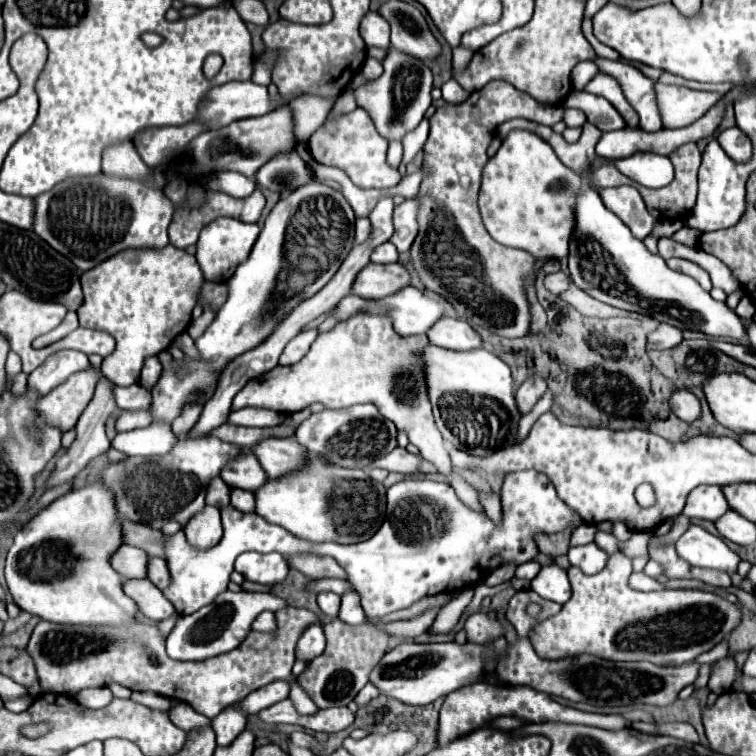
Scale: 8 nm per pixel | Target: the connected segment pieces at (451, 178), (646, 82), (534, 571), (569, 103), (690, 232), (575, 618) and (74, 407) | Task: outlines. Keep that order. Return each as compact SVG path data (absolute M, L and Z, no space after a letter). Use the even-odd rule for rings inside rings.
M490 81L484 89L472 93L470 99L466 99L464 103L460 103L460 105L444 105L444 107L438 107L436 113L430 117L430 135L428 135L428 141L426 141L426 145L424 145L424 149L422 149L422 151L424 151L424 163L422 163L422 167L424 167L428 173L426 173L426 177L422 179L420 191L418 191L418 195L416 195L416 201L420 203L420 215L418 215L420 231L418 231L418 235L416 235L414 243L412 243L412 249L410 249L412 265L414 265L414 269L416 269L416 273L418 273L420 281L422 281L422 285L424 285L426 289L430 289L430 291L442 295L446 301L450 301L450 303L454 305L454 309L458 311L460 317L464 317L464 319L466 319L468 323L472 323L472 325L478 325L478 327L488 329L490 333L496 333L496 335L500 335L500 337L522 337L522 335L526 335L526 333L530 331L530 311L528 311L528 301L526 301L526 291L524 291L524 277L526 277L526 275L534 275L534 263L536 263L536 259L534 259L530 253L522 251L522 249L512 249L512 247L504 247L504 245L496 243L496 241L488 235L488 231L486 231L486 227L484 227L484 223L482 223L482 219L480 219L480 211L478 211L478 189L480 189L480 181L482 181L482 169L484 169L484 165L486 165L486 161L488 161L486 149L488 149L492 137L496 135L496 127L498 127L500 123L504 123L504 121L510 121L510 119L514 119L514 117L522 117L522 119L536 121L536 123L542 123L542 125L554 125L554 123L562 121L562 113L564 113L562 107L538 103L538 101L532 99L528 93L518 91L514 85L510 85L510 83L506 83L506 81Z
M596 57L592 61L600 67L600 73L608 73L620 83L624 97L640 117L640 127L644 131L660 131L662 119L656 105L654 81L644 77L638 69L634 69L626 61L610 61L602 57Z
M528 561L528 563L522 563L522 565L516 567L516 577L530 581L530 579L534 579L538 575L538 571L540 571L540 563Z
M572 91L566 97L564 107L574 107L574 109L584 111L586 119L592 125L596 125L600 131L612 131L612 129L624 129L626 127L620 113L616 113L614 107L606 99L602 99L598 95L590 95L586 91Z
M682 227L677 231L672 239L678 243L684 243L684 245L698 245L698 237L700 237L700 231L698 229L692 229L692 227Z
M624 553L610 555L608 565L596 575L584 575L578 567L570 567L572 597L560 613L538 621L528 635L536 653L550 661L588 653L608 661L684 665L724 641L742 619L738 605L716 593L696 589L634 591L628 587L630 573L632 561Z
M96 367L72 375L72 379L66 379L60 387L54 387L38 401L38 417L58 427L60 431L72 429L82 411L86 409L86 403L92 399L98 379L100 369Z

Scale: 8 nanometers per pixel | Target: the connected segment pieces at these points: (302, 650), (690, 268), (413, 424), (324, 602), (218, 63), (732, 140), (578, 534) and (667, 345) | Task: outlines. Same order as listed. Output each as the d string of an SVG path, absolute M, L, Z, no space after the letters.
M310 625L298 645L296 645L296 659L300 661L312 661L314 657L318 657L326 647L326 637L324 637L324 631L322 631L322 625Z
M676 257L668 259L666 263L668 263L668 267L672 267L674 271L680 271L680 273L686 273L686 275L694 277L694 279L702 285L702 289L706 289L706 291L710 291L710 289L712 289L710 277L708 277L708 273L706 273L700 265L692 263L692 261L686 261L686 259L676 259Z
M360 313L354 319L338 323L328 333L318 335L310 351L296 365L276 365L264 377L250 379L234 397L232 411L242 407L264 407L278 413L296 413L312 403L322 403L328 409L342 409L360 403L372 403L398 429L408 433L420 455L434 463L440 473L452 469L444 439L436 429L432 405L426 393L424 361L418 351L428 345L426 335L400 337L388 317Z
M320 593L318 595L318 605L320 605L322 613L336 619L338 611L340 611L340 597L336 593Z
M210 55L206 58L203 72L206 78L212 79L221 69L223 59L220 55Z
M738 127L724 129L718 135L718 143L726 151L726 155L736 163L746 163L752 157L752 143Z
M580 525L574 533L572 533L572 539L570 539L570 545L586 545L586 543L592 543L594 541L594 535L596 535L596 525Z
M660 323L656 331L648 335L648 349L672 349L682 341L682 331L670 327L668 323Z

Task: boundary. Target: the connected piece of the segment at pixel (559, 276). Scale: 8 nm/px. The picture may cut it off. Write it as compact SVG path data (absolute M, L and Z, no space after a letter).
M562 271L552 273L552 275L546 275L546 277L544 277L544 287L546 287L550 293L560 295L562 291L568 289L568 277L566 277Z

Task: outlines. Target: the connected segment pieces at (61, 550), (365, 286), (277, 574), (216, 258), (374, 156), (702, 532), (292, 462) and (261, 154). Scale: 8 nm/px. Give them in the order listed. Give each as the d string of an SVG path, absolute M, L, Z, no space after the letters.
M90 483L84 489L68 491L36 517L32 517L16 535L6 557L6 583L14 603L44 621L72 625L120 625L134 619L136 603L124 595L122 577L112 569L110 555L120 547L122 531L120 517L114 505L114 495L102 483Z
M368 263L352 285L352 293L364 299L382 299L388 297L410 283L408 271L400 263L376 265Z
M242 553L236 559L236 571L244 575L244 579L260 583L260 585L276 585L282 583L288 575L288 563L280 553Z
M220 217L220 219L212 221L210 225L206 225L196 243L196 247L198 247L196 259L204 273L204 279L206 281L228 281L234 275L236 267L242 263L242 259L250 255L258 233L260 233L260 227L256 223L248 225L238 219L228 219L228 217Z
M360 107L348 115L340 115L340 119L332 119L332 113L328 113L324 125L312 133L308 149L316 163L342 169L360 189L394 187L400 181L398 169L390 167L386 161L388 141L376 131L370 115Z
M690 525L690 529L676 541L676 553L696 567L708 567L718 571L736 571L740 557L728 549L728 545L710 535L706 529L698 525Z
M268 437L262 443L252 447L252 453L260 461L262 469L270 479L276 479L284 473L290 473L302 465L306 465L306 449L294 437Z
M284 105L280 109L270 111L262 117L250 117L230 123L228 127L222 127L220 131L204 131L198 137L194 137L188 145L188 155L192 161L202 169L212 171L238 171L246 177L254 177L256 171L276 153L290 151L296 145L294 133L292 133L292 113L290 107Z

